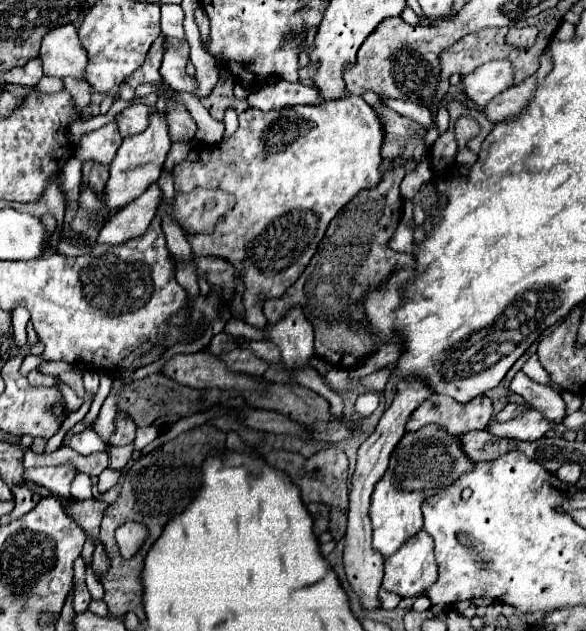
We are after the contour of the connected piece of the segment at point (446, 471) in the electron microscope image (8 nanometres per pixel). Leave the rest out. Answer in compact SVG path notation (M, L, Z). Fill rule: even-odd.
M430 423L418 431L408 431L396 445L396 451L392 451L390 467L372 493L370 519L374 527L374 549L384 557L400 549L422 529L422 503L472 469L474 461L462 451L460 439L444 427Z

